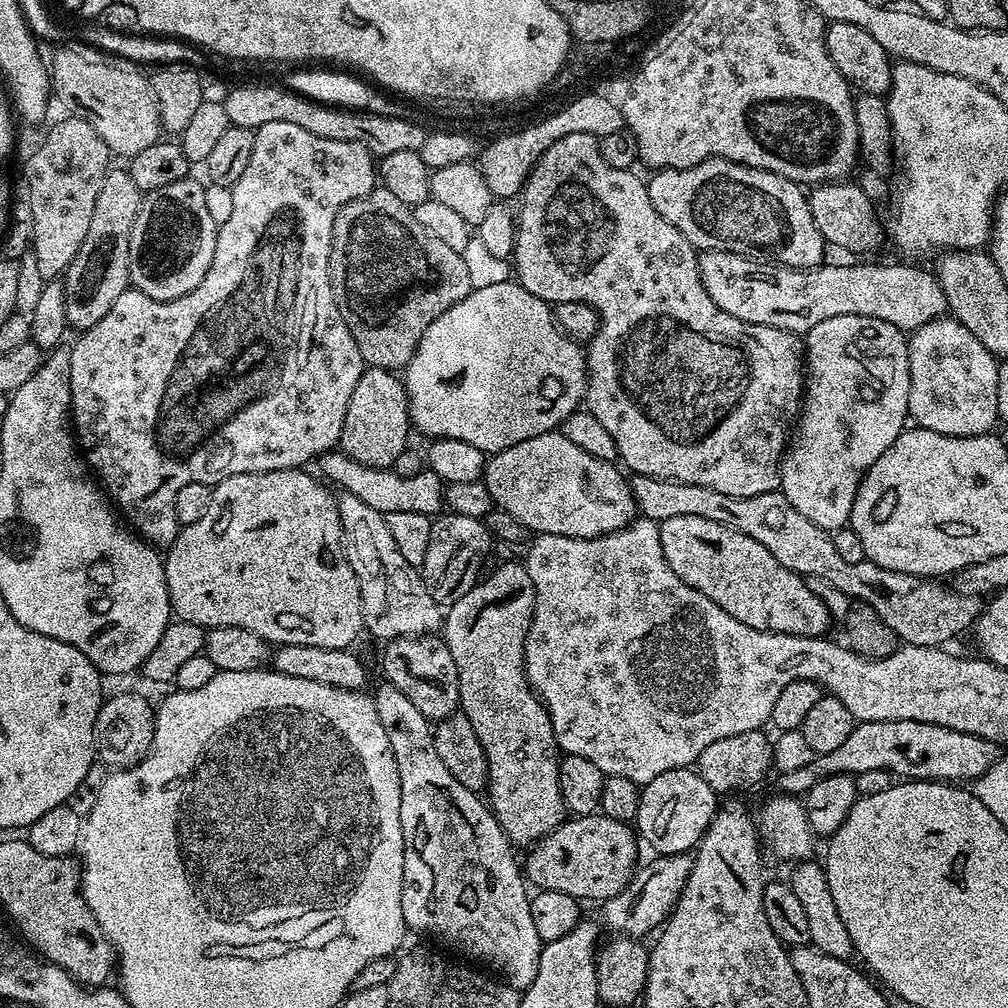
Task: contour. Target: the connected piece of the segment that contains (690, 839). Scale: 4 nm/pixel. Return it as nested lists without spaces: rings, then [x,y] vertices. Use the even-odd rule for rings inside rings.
[[[691,767],[675,768],[666,770],[666,774],[658,774],[658,778],[641,787],[634,828],[639,839],[653,848],[653,853],[662,856],[691,853],[703,840],[717,811],[718,793],[706,786],[700,773]]]

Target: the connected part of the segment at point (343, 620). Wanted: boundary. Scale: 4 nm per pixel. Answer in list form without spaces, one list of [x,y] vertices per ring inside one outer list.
[[[287,468],[269,472],[234,474],[215,484],[210,506],[202,514],[202,518],[198,518],[198,522],[183,525],[179,534],[174,538],[174,542],[167,545],[166,555],[163,557],[166,586],[175,619],[194,622],[205,630],[218,626],[236,626],[242,630],[250,630],[250,634],[258,634],[258,638],[267,640],[272,646],[297,644],[298,646],[322,646],[323,648],[351,649],[353,647],[352,643],[359,638],[360,632],[362,636],[365,631],[362,618],[362,594],[358,586],[358,578],[354,570],[350,570],[350,562],[344,553],[344,535],[335,497],[331,497],[316,482],[317,477],[313,476],[304,468]]]

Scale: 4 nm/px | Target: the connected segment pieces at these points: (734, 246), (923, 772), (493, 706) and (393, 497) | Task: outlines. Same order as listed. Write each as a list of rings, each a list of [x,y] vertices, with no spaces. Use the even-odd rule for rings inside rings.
[[[713,158],[689,168],[662,168],[653,180],[647,181],[650,202],[686,239],[693,249],[713,248],[719,252],[733,252],[752,260],[779,264],[781,268],[819,268],[825,263],[826,245],[814,218],[810,214],[805,189],[790,178],[782,178],[761,168],[749,168],[732,160]]]
[[[909,720],[859,721],[850,735],[835,750],[816,754],[812,761],[798,770],[780,772],[781,793],[803,797],[822,778],[831,776],[857,777],[866,770],[882,770],[896,778],[908,780],[934,780],[937,782],[975,782],[990,766],[1002,759],[1001,745],[974,734],[962,734],[946,726],[934,726],[926,722]],[[968,780],[968,781],[964,781]]]
[[[523,563],[500,564],[490,572],[469,592],[462,594],[458,602],[447,605],[442,616],[442,639],[454,657],[454,666],[458,666],[459,711],[470,718],[470,726],[482,744],[488,763],[486,803],[513,845],[531,846],[551,834],[566,819],[562,786],[558,786],[562,753],[556,746],[544,701],[529,686],[524,673],[524,643],[536,605],[534,582],[530,582],[530,574]]]
[[[333,450],[321,456],[318,461],[320,467],[319,475],[329,480],[332,484],[337,484],[341,493],[358,498],[366,502],[366,506],[379,512],[393,512],[394,510],[407,510],[414,514],[426,514],[430,517],[437,517],[445,511],[444,481],[438,478],[431,470],[425,470],[414,474],[414,478],[402,478],[394,470],[385,470],[383,468],[371,468],[362,466],[362,462],[354,462],[346,453]]]

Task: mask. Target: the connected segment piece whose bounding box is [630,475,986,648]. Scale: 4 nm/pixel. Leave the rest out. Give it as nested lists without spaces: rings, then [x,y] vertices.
[[[633,475],[630,480],[632,497],[637,513],[643,519],[662,521],[666,518],[710,518],[710,522],[722,522],[750,538],[762,542],[782,566],[794,570],[799,576],[817,576],[834,586],[853,601],[874,606],[875,612],[894,630],[904,644],[938,648],[947,645],[947,640],[960,636],[971,629],[986,604],[973,592],[961,592],[936,578],[921,578],[914,574],[902,574],[886,570],[873,560],[846,562],[834,550],[831,535],[825,529],[814,526],[810,518],[798,514],[794,506],[777,490],[758,494],[750,498],[734,498],[710,490],[708,486],[690,486],[686,482],[659,480],[649,476]]]

